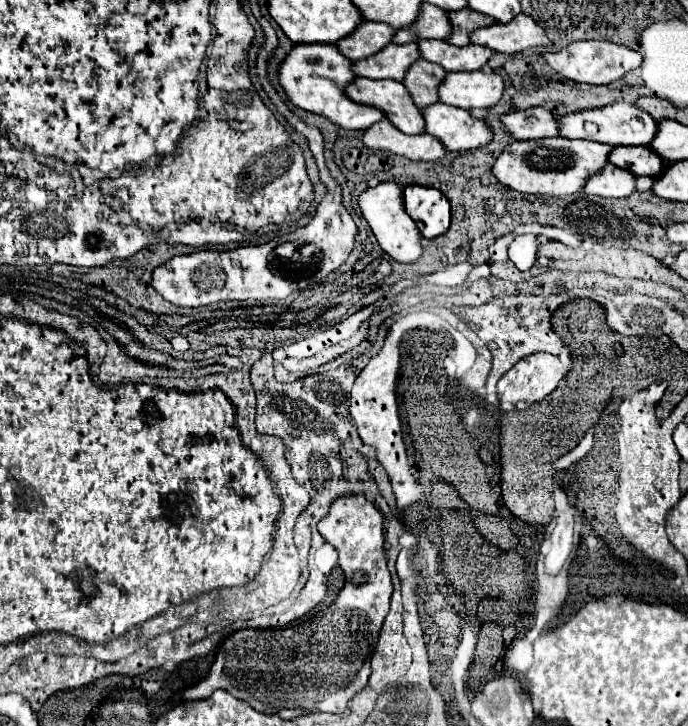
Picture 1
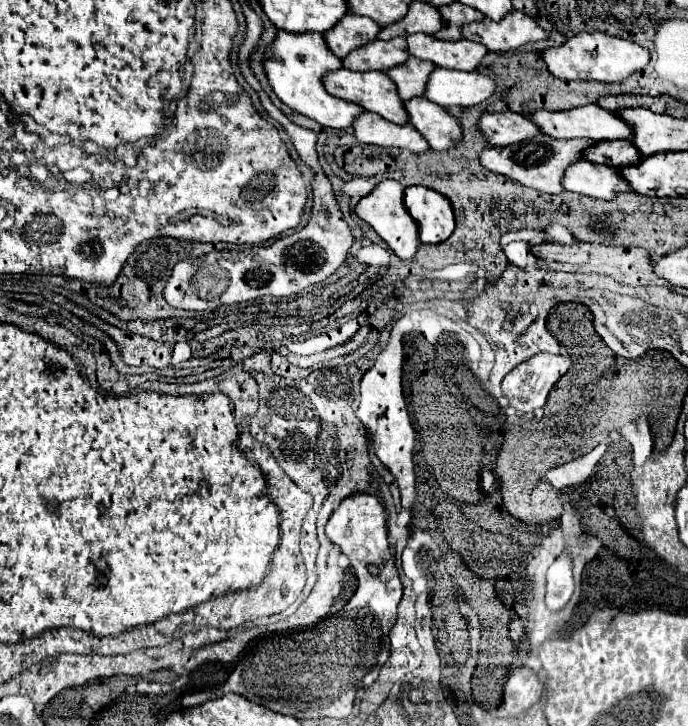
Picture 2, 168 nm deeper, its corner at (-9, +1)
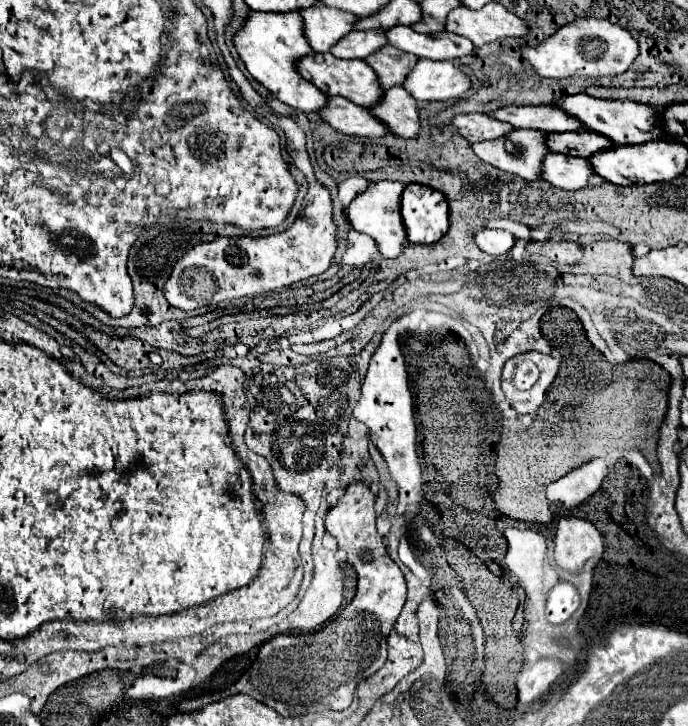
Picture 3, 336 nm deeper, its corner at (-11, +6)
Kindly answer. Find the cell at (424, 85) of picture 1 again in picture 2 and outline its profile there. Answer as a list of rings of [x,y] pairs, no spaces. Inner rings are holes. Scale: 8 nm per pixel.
[[[408,57],[402,65],[384,71],[396,85],[398,97],[400,99],[412,99],[412,97],[422,97],[422,91],[426,87],[426,81],[430,73],[434,71],[434,63],[422,61],[416,57]]]

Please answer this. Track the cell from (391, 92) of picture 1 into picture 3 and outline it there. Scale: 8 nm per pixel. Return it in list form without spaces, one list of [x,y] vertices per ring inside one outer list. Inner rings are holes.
[[[312,52],[312,54],[304,56],[304,60],[300,60],[298,72],[308,82],[318,86],[324,94],[342,96],[342,98],[346,98],[358,106],[364,106],[364,108],[374,108],[384,98],[384,88],[380,86],[376,72],[368,64],[364,64],[364,60],[340,60],[340,58],[332,56],[330,52],[326,52],[326,54]]]

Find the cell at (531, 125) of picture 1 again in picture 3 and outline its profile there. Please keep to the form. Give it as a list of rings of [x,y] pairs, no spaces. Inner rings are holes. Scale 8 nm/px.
[[[458,114],[452,120],[452,126],[458,134],[470,140],[470,144],[484,142],[484,140],[496,140],[516,130],[512,124],[504,124],[502,120],[496,120],[488,114]]]

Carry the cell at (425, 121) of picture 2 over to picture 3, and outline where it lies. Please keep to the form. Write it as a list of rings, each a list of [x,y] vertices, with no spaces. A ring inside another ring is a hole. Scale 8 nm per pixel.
[[[390,88],[384,92],[384,104],[372,110],[388,128],[402,138],[418,138],[420,132],[420,118],[418,118],[418,104],[412,94],[404,88]]]

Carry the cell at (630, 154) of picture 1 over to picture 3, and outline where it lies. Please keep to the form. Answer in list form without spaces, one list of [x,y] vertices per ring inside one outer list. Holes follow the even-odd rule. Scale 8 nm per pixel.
[[[560,132],[560,134],[548,134],[548,148],[552,152],[568,154],[568,156],[582,156],[590,158],[596,152],[612,148],[612,140],[596,134],[596,132]]]

